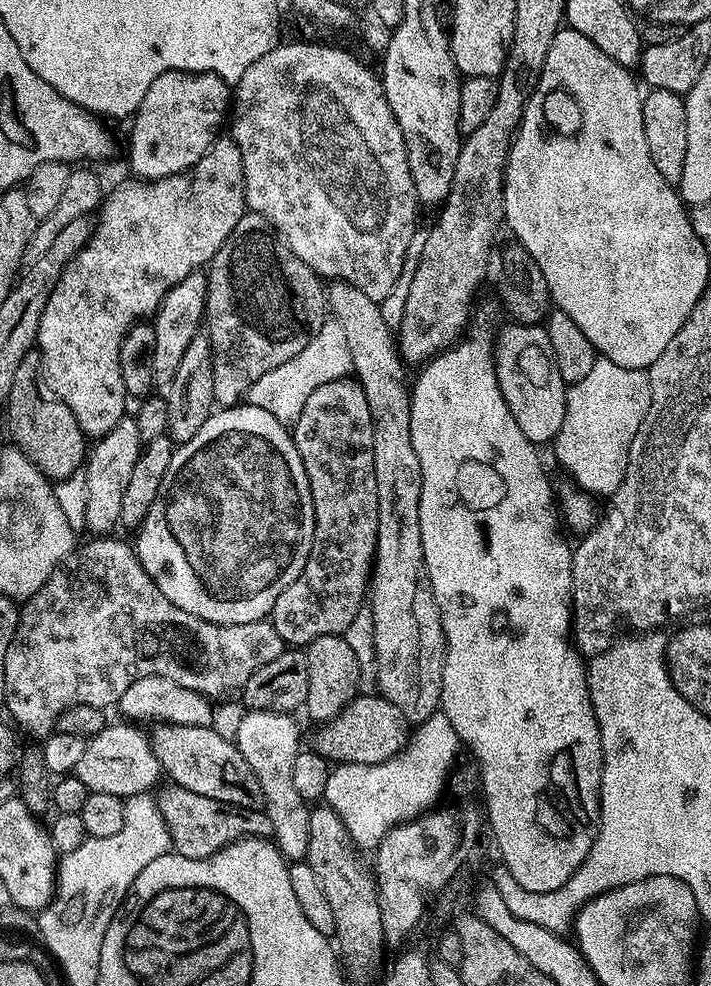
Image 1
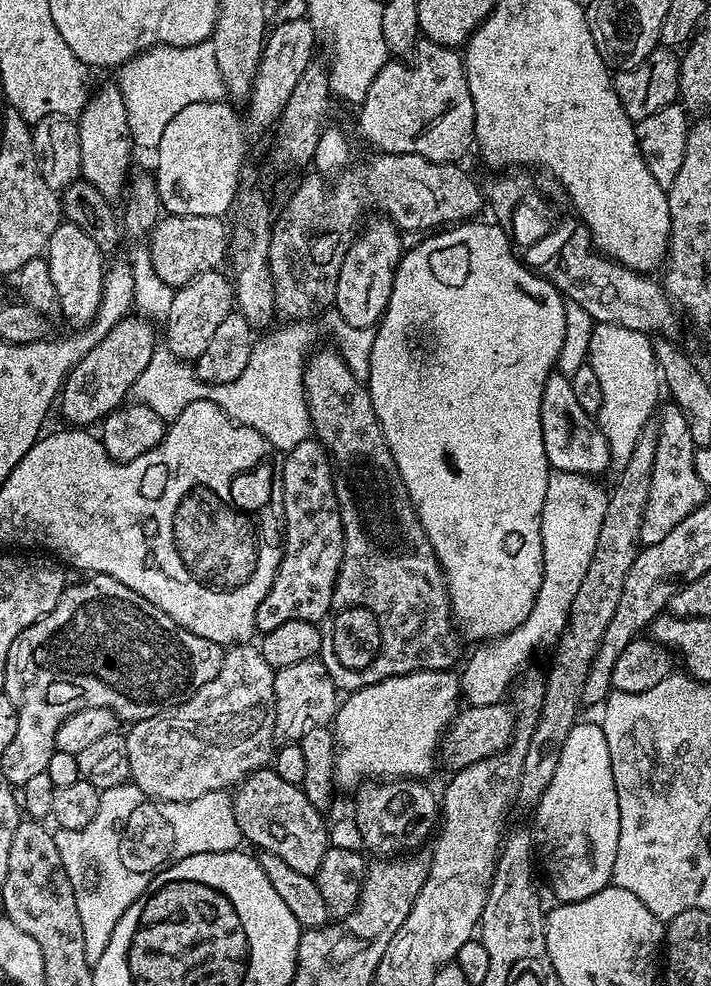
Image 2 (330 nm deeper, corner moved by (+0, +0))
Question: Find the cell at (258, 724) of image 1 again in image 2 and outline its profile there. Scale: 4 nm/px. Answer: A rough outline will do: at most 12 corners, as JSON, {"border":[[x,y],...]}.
{"border":[[318,658],[276,672],[274,734],[299,742],[336,719],[338,689]]}

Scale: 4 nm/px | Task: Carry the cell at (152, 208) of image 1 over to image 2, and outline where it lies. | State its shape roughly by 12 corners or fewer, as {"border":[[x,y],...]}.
{"border":[[78,226],[50,234],[46,259],[61,317],[98,314],[105,253]]}

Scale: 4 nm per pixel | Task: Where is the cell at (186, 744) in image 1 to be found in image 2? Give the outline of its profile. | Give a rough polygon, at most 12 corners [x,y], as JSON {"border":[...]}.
{"border":[[271,767],[235,785],[245,841],[315,877],[329,825]]}

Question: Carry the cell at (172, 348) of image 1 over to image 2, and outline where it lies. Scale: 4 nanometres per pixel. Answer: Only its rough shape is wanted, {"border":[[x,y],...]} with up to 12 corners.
{"border":[[125,316],[72,367],[58,397],[69,425],[99,425],[129,399],[158,347]]}

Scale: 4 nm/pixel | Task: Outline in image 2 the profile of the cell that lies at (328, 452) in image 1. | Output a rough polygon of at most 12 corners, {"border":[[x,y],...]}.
{"border":[[319,440],[283,457],[280,568],[256,631],[320,622],[344,557]]}

